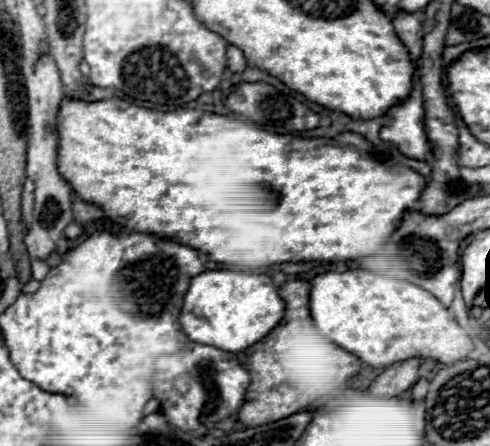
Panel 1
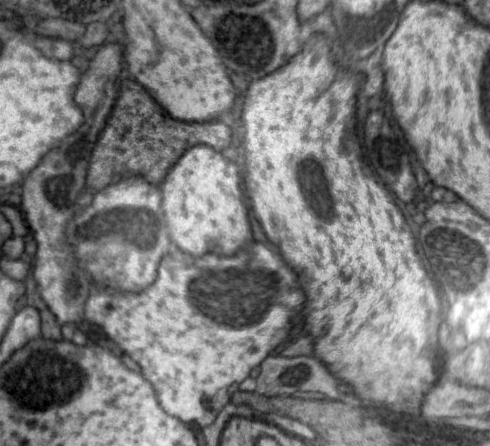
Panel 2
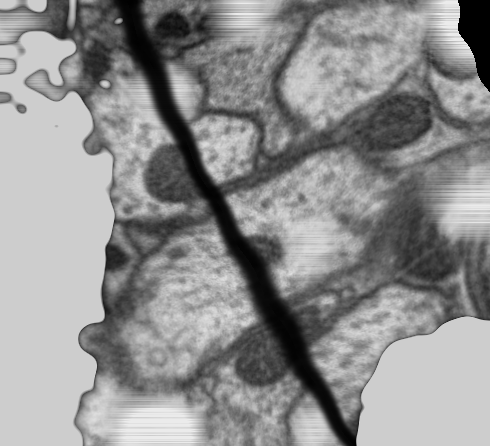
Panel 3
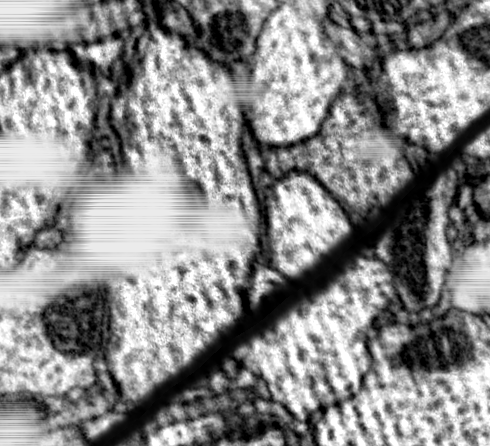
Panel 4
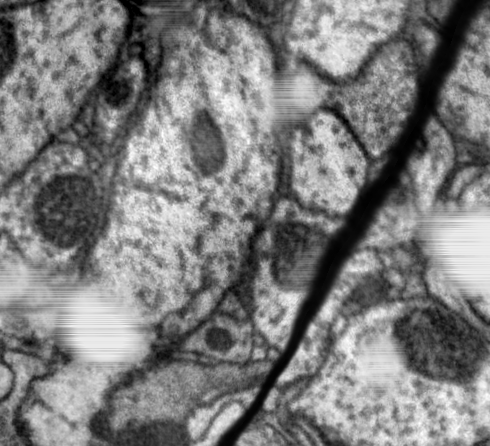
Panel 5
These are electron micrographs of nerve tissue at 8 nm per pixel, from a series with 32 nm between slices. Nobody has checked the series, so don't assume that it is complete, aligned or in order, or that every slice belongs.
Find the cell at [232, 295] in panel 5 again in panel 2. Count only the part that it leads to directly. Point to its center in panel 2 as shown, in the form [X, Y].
[299, 347]

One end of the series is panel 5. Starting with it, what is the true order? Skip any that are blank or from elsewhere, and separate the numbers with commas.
5, 3, 2, 1, 4

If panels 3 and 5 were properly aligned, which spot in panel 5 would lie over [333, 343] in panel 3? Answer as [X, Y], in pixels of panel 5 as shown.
[82, 77]

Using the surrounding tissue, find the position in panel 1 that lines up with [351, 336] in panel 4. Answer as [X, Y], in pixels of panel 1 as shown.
[71, 381]

